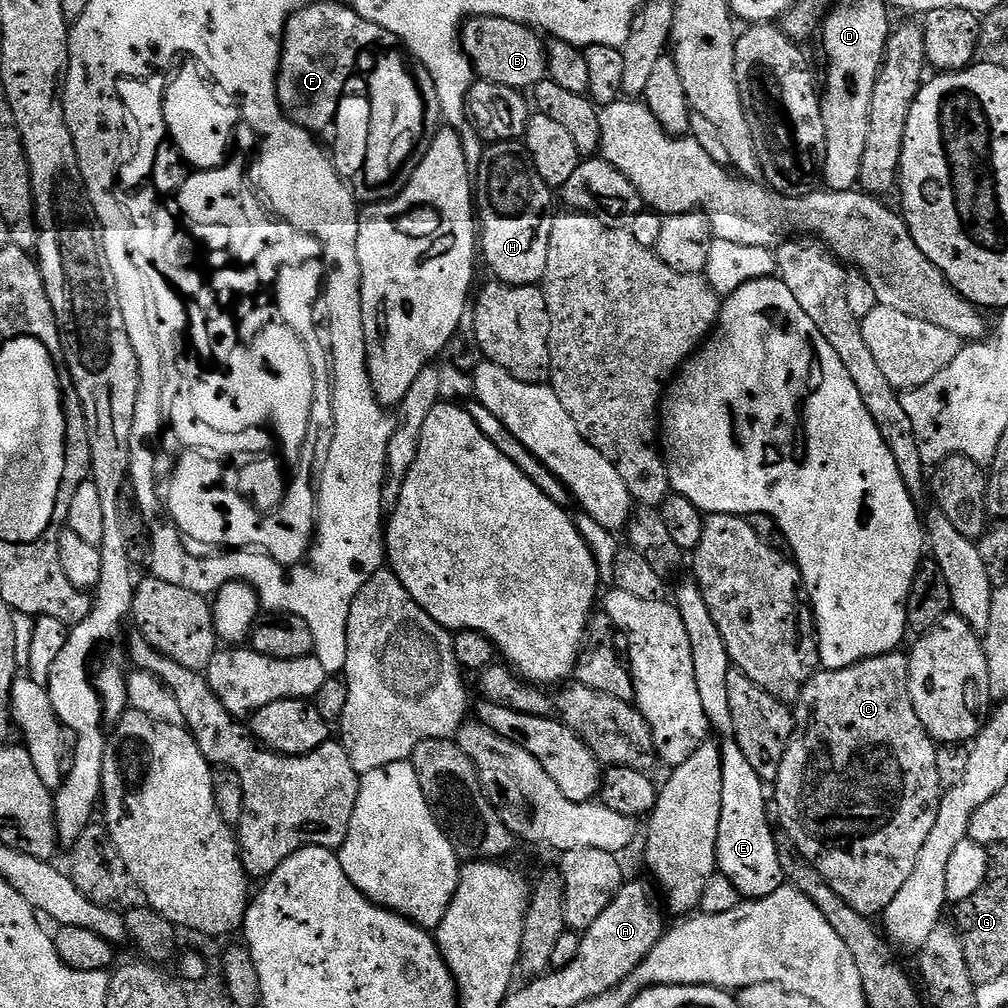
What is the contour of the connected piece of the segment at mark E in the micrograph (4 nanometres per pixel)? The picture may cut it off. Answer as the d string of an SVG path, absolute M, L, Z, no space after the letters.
M689 582L680 589L675 589L674 603L682 622L686 622L686 634L690 634L690 648L694 650L694 678L698 681L698 694L702 697L702 710L706 710L709 725L716 728L722 735L728 736L728 741L723 741L720 747L722 754L722 822L718 822L718 850L716 851L716 866L719 875L730 878L734 886L740 891L741 897L750 900L761 900L774 890L785 887L786 881L782 862L780 861L781 845L776 845L776 836L772 833L772 824L768 821L768 800L764 797L765 781L750 766L750 758L746 758L735 737L734 714L730 714L730 694L728 693L727 678L734 666L728 657L726 642L722 638L722 630L718 630L718 622L714 622L714 614L710 614L710 606L702 594L699 584Z

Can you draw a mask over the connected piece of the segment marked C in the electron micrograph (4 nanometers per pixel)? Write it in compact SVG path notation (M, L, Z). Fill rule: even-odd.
M903 651L887 652L874 658L866 658L854 666L846 666L842 670L820 670L812 681L804 687L799 703L812 704L812 713L808 721L793 735L788 743L788 750L782 758L782 766L778 778L774 782L776 796L780 799L780 820L793 840L795 851L799 852L809 864L813 864L822 874L822 878L831 886L847 904L854 906L858 914L869 918L879 917L894 902L898 890L914 874L914 866L918 866L918 854L922 854L922 846L926 846L926 838L930 830L934 830L934 822L938 818L938 806L942 795L942 785L938 778L937 743L922 726L918 714L914 710L914 702L908 689L908 657Z

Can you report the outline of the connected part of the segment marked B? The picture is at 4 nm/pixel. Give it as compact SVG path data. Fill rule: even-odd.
M473 16L464 21L460 34L460 45L470 58L472 71L481 80L498 82L498 86L510 86L521 90L535 89L548 76L548 49L545 41L540 41L541 33L533 30L527 24L520 24L510 18L501 16Z

